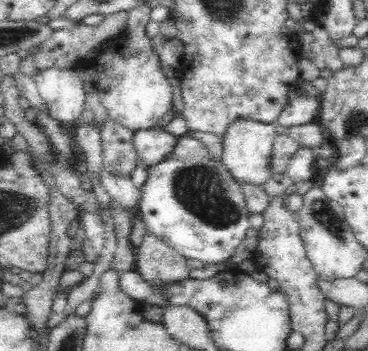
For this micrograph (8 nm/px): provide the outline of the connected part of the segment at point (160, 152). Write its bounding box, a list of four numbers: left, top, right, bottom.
[131,128,177,166]

